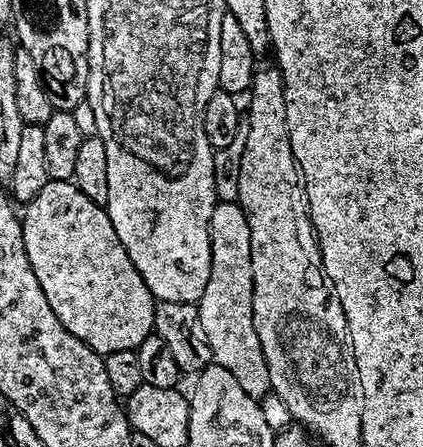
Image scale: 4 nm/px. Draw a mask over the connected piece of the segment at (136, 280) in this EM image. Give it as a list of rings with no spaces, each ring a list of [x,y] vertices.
[[[68,180],[49,181],[36,199],[25,202],[24,209],[26,214],[23,212],[20,220],[28,263],[32,263],[32,271],[36,271],[36,279],[48,303],[52,311],[56,311],[56,319],[97,353],[138,350],[140,343],[154,333],[156,299],[150,294],[140,271],[136,271],[132,259],[128,259],[128,251],[124,251],[124,243],[120,243],[105,208],[88,199],[73,180]]]

